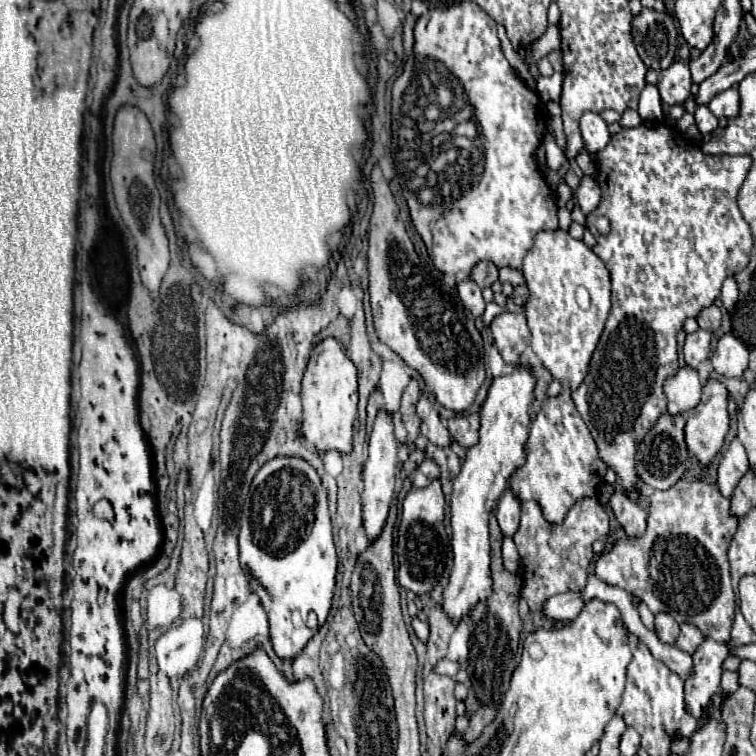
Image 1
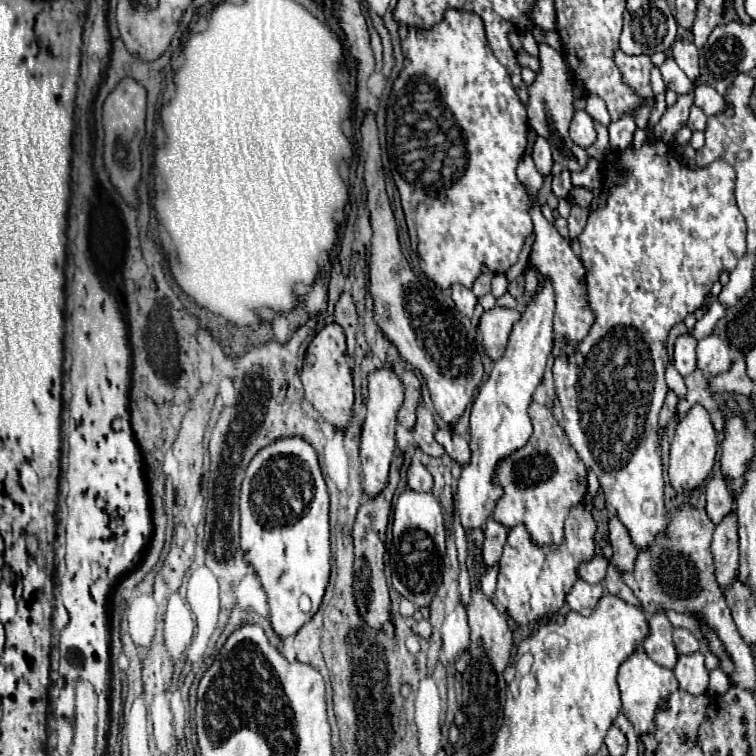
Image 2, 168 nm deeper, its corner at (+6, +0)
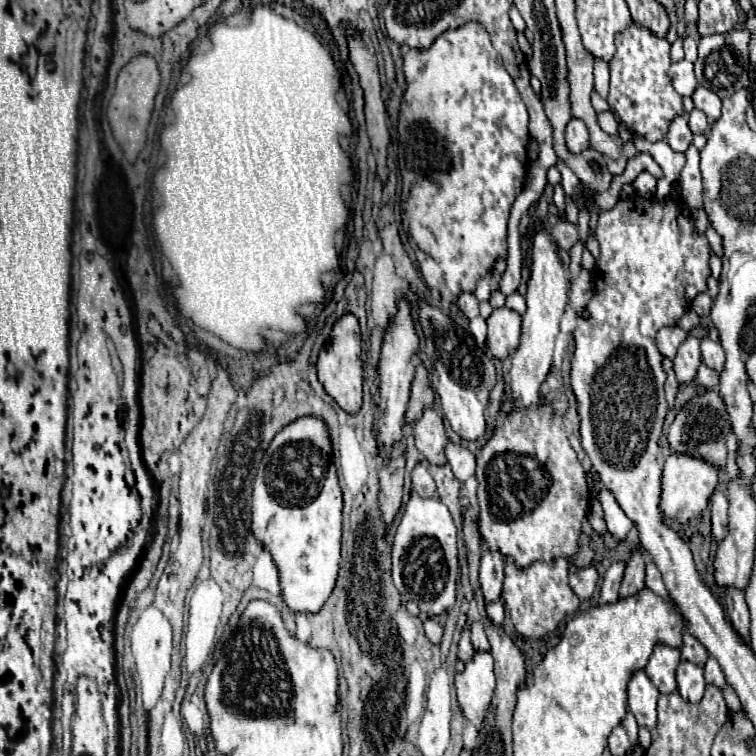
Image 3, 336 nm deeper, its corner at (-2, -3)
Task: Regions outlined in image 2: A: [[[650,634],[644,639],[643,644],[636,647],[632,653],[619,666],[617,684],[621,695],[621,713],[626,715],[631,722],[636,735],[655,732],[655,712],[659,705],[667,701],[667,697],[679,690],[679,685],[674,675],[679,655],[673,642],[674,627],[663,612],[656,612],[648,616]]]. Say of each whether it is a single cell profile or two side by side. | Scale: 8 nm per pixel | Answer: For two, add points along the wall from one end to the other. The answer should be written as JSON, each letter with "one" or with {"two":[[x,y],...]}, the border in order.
{"A":{"two":[[640,645],[651,659],[663,667],[668,667],[672,670]]}}

